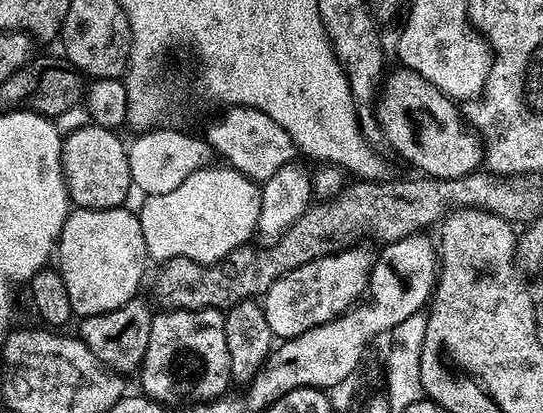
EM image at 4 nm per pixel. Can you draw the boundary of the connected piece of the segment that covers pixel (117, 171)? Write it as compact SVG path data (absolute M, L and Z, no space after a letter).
M86 123L63 139L63 178L72 206L80 209L117 209L131 193L133 166L127 158L127 145L114 129Z

